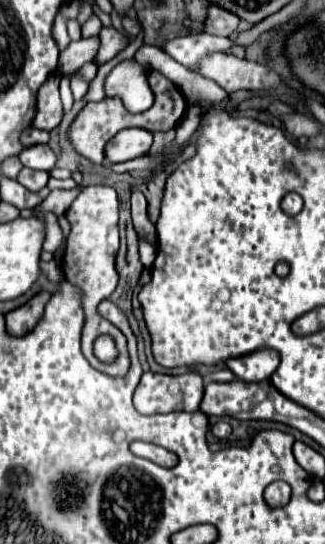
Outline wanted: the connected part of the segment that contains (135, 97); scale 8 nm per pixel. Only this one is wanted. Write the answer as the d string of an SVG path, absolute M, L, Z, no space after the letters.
M134 60L118 64L106 78L106 96L118 96L128 112L144 112L152 106L152 90L148 86L148 70Z

